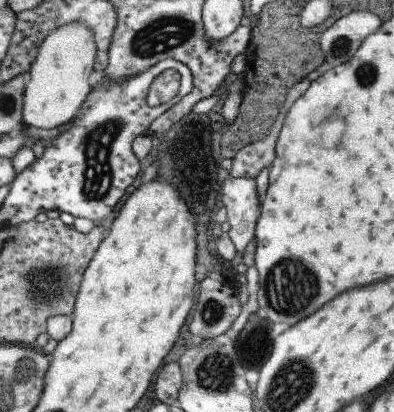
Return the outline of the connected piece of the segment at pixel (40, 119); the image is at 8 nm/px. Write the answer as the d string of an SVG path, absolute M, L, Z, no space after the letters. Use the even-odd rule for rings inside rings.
M74 21L54 29L40 45L36 60L28 72L28 81L24 95L24 125L39 129L58 129L77 116L84 106L94 86L90 86L90 76L97 64L97 40L93 28L84 21Z

